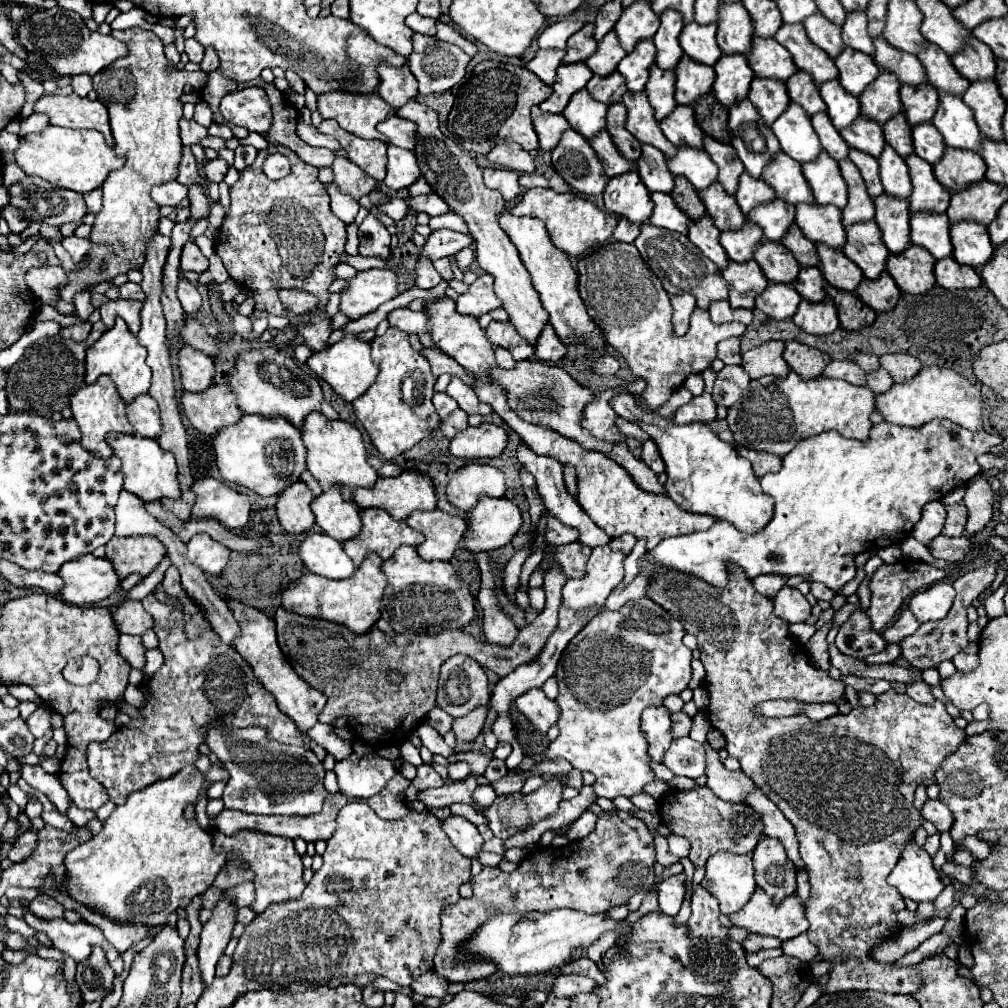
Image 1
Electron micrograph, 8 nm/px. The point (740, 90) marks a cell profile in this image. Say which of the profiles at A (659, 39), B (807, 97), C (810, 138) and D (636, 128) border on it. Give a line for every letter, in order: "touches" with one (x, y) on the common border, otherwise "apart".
A: apart
B: apart
C: apart
D: apart

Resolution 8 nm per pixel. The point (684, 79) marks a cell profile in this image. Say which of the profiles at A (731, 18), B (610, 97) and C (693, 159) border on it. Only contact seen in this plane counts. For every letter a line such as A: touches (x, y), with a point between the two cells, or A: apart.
A: apart
B: apart
C: apart

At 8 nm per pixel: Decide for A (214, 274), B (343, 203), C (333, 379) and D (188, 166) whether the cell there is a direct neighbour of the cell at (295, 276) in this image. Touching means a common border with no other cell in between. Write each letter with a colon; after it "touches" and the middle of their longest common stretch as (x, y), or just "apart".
A: touches (223, 264)
B: touches (330, 207)
C: touches (322, 349)
D: apart

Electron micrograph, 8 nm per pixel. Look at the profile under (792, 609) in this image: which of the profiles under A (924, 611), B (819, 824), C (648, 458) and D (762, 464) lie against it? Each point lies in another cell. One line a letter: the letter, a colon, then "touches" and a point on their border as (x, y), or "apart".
A: apart
B: touches (778, 615)
C: apart
D: apart

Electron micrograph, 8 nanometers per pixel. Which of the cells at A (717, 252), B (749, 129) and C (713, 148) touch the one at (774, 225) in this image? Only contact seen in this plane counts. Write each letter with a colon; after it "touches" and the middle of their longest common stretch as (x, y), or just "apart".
A: apart
B: apart
C: apart

